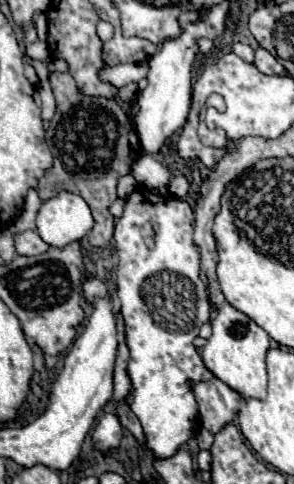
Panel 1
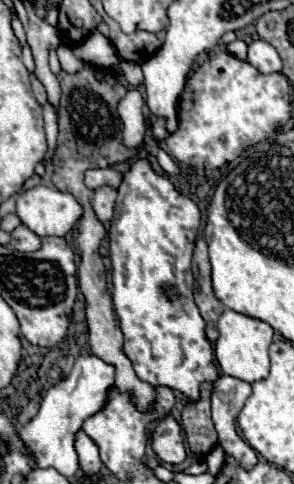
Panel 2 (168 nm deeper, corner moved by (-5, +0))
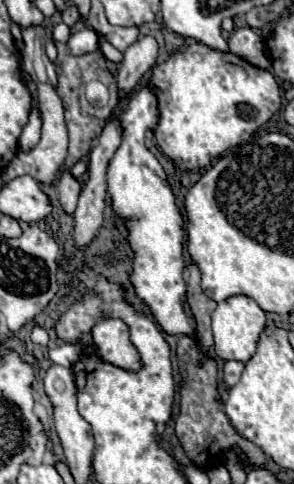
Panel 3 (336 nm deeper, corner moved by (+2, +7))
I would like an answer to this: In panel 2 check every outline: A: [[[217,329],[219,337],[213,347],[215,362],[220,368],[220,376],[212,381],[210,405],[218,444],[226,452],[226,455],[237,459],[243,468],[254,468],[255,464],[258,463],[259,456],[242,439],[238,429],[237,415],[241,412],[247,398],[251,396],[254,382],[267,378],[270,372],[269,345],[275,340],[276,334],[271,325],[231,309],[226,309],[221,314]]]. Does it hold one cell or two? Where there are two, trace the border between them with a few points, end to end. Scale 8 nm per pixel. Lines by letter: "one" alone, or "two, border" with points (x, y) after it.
A: two, border (220, 373), (238, 377), (248, 381), (251, 385)

